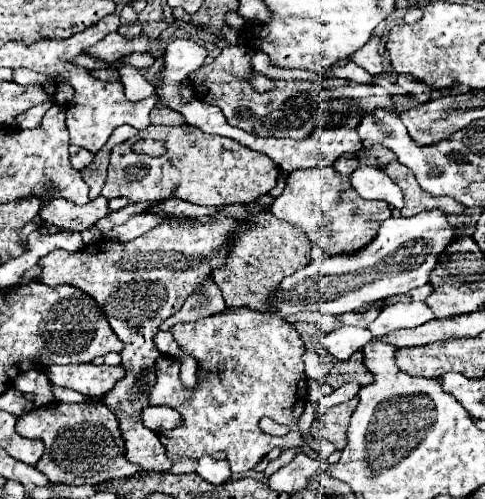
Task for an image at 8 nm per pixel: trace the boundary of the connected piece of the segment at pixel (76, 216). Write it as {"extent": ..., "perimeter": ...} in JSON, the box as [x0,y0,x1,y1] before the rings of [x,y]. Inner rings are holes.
{"extent":[38,197,108,231],"perimeter":[[[96,197],[88,205],[74,205],[66,199],[50,199],[46,205],[42,205],[38,217],[48,223],[56,225],[66,231],[84,231],[92,227],[98,219],[108,215],[108,201],[104,197]]]}

